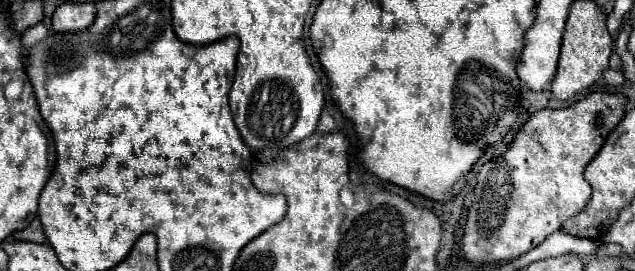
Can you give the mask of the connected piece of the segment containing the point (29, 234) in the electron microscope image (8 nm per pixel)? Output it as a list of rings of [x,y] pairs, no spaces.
[[[34,219],[26,229],[18,231],[18,233],[16,233],[16,239],[18,239],[18,241],[36,241],[36,243],[46,243],[44,231],[42,231],[42,225],[40,225],[38,219]]]

